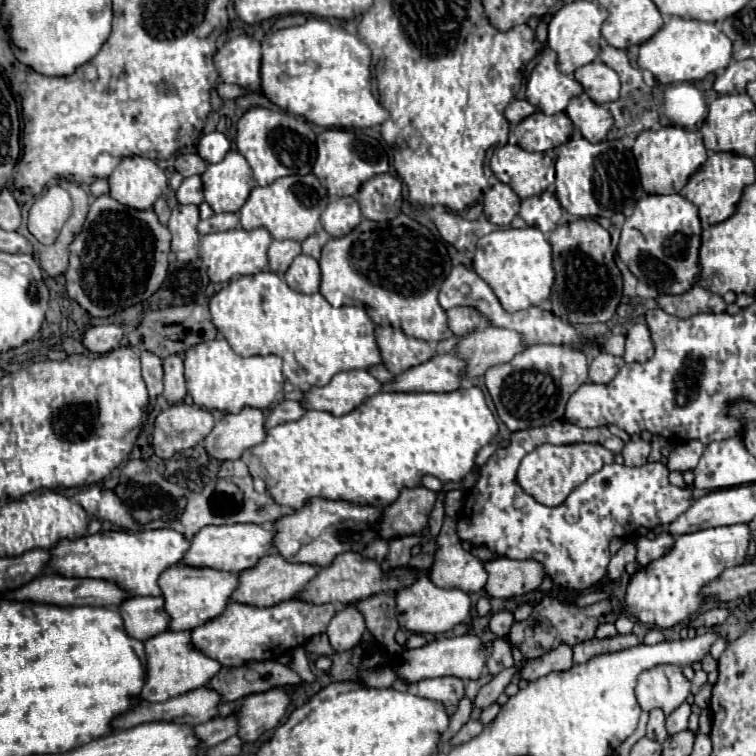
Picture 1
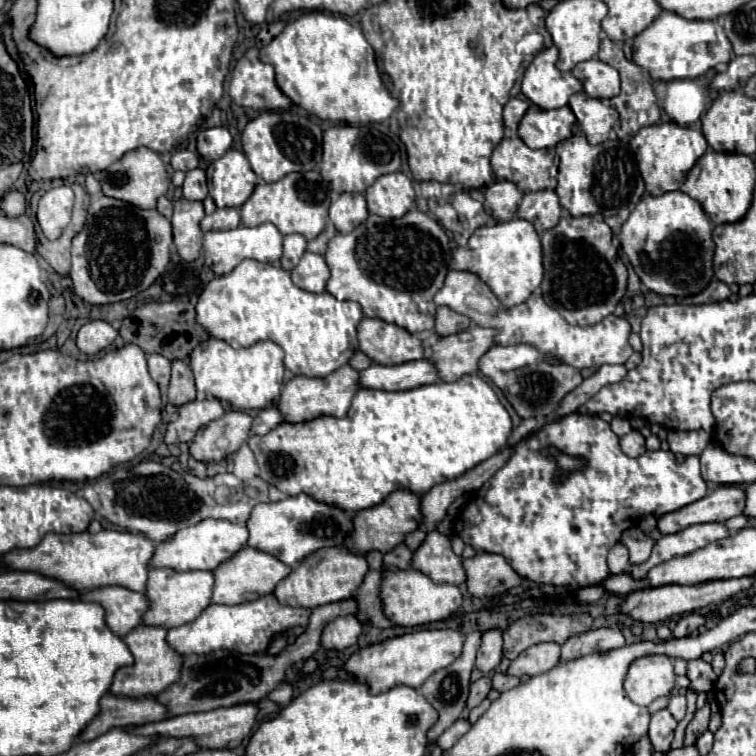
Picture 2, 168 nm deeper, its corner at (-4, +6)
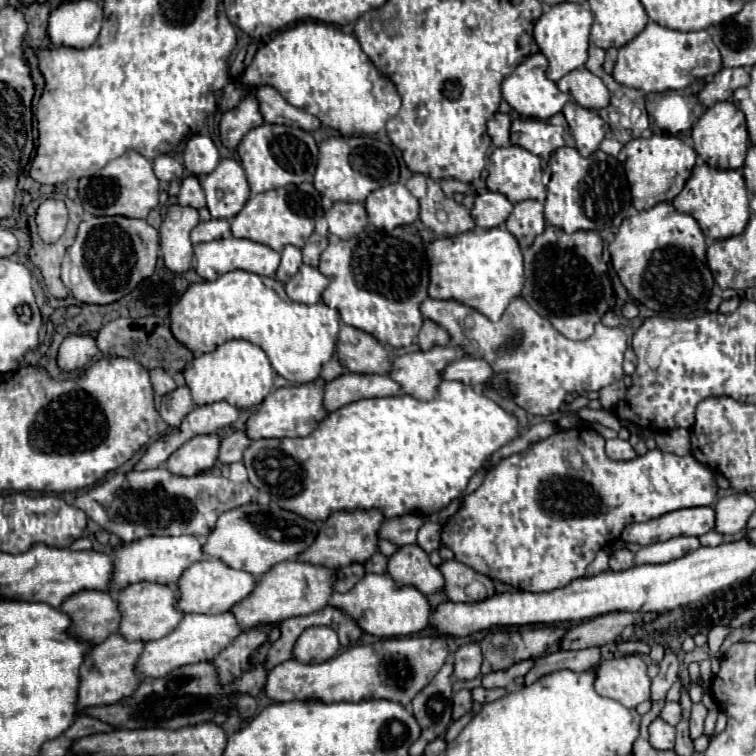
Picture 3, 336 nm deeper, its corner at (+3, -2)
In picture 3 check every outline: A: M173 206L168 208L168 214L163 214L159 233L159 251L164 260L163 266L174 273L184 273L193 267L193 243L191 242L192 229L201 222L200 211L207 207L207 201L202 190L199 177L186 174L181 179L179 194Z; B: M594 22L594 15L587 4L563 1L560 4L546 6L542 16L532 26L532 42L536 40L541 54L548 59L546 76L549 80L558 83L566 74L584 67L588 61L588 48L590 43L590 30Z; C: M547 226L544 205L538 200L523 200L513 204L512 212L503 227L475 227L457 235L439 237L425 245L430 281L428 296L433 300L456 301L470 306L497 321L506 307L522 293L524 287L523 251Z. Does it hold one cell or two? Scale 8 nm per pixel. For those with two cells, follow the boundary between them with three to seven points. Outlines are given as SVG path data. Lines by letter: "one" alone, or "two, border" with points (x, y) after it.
A: two, border (175, 202), (179, 205), (195, 207), (199, 211)
B: one
C: two, border (504, 225), (515, 239), (515, 242), (523, 250)

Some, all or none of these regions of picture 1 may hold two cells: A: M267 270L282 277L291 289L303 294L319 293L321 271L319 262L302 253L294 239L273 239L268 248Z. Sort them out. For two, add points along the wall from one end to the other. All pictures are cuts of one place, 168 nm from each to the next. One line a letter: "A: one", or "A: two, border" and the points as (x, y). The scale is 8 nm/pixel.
A: two, border (302, 253), (299, 253), (292, 260), (283, 277)

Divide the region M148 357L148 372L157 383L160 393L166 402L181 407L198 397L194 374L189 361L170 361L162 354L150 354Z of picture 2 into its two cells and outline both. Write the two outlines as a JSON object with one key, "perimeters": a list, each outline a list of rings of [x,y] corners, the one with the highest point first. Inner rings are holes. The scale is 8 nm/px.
{"perimeters":[[[[150,354],[148,357],[148,372],[157,383],[160,393],[165,397],[168,393],[168,385],[171,376],[171,361],[162,354]]],[[[173,360],[171,364],[166,402],[178,408],[195,400],[198,394],[189,361]]]]}

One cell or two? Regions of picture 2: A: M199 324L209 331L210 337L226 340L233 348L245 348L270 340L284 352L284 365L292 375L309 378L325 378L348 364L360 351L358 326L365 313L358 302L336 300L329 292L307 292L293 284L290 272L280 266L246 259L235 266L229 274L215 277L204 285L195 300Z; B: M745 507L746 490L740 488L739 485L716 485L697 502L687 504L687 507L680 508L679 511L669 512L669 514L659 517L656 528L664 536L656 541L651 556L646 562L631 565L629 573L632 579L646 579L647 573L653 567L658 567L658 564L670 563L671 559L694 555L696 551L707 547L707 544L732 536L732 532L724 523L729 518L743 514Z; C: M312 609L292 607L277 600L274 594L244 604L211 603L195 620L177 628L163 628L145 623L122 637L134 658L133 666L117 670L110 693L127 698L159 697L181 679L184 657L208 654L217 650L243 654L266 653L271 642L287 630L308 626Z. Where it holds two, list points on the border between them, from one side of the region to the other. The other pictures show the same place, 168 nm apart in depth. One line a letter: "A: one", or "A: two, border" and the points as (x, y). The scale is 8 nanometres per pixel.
A: one
B: two, border (723, 523), (695, 523), (664, 535)
C: two, border (168, 629), (166, 641), (184, 656)

